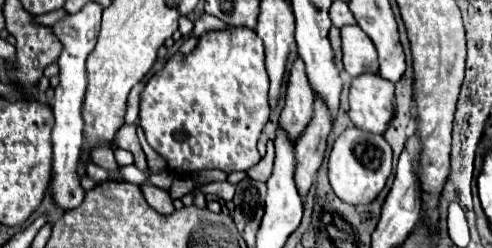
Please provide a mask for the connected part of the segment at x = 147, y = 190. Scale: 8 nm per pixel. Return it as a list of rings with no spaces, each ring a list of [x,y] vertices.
[[[142,184],[140,190],[142,190],[146,202],[148,202],[156,212],[160,212],[160,214],[170,214],[170,212],[174,210],[172,198],[170,198],[170,194],[168,194],[166,190],[160,190],[160,188],[152,186],[152,184]]]

